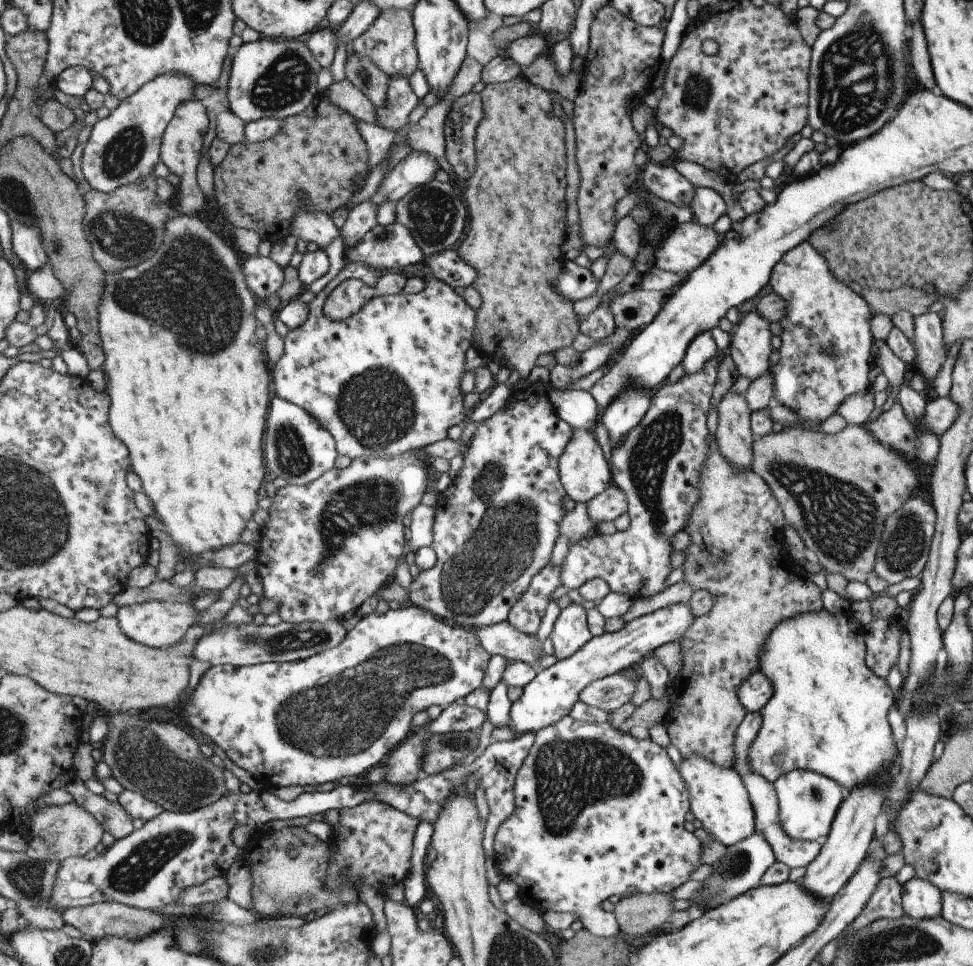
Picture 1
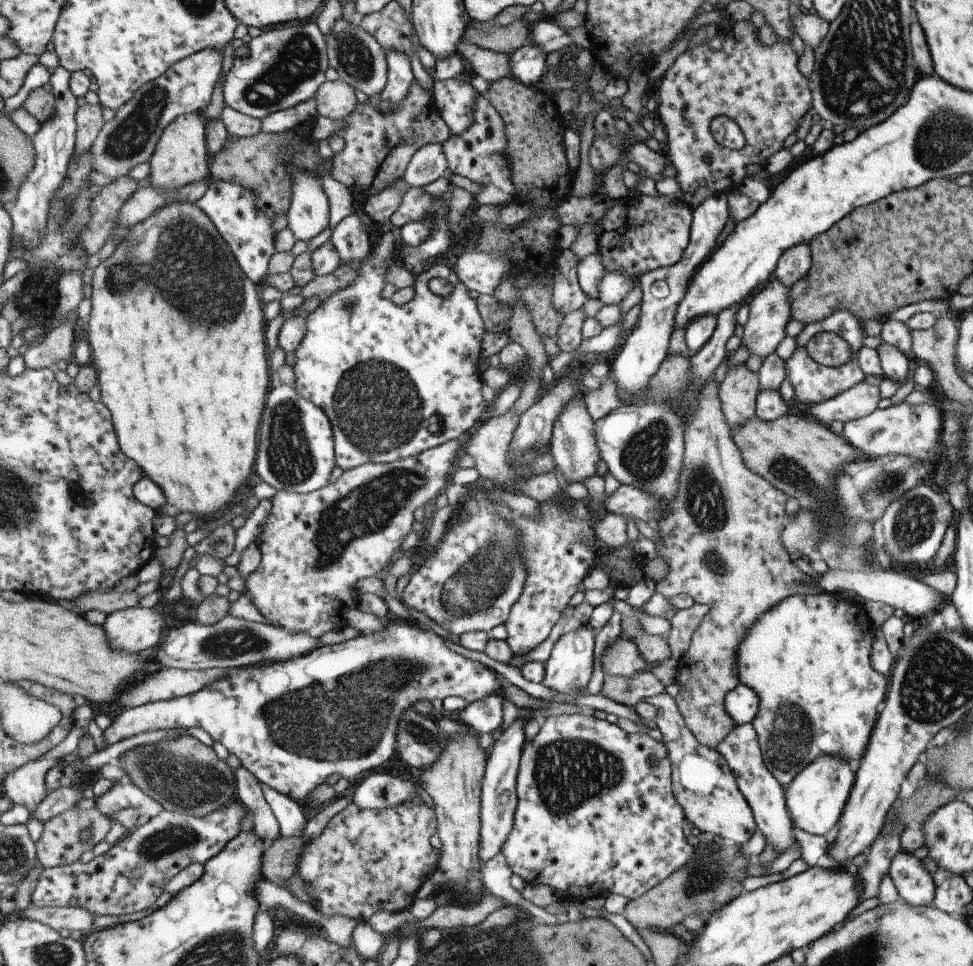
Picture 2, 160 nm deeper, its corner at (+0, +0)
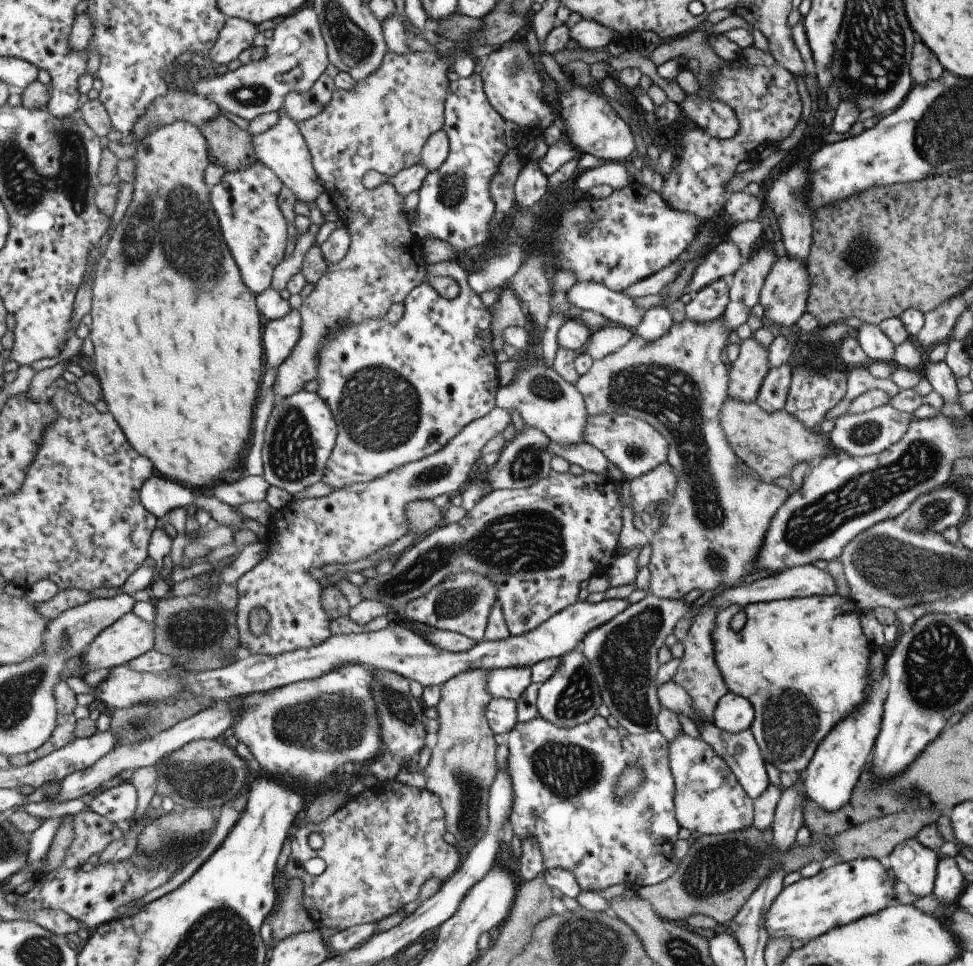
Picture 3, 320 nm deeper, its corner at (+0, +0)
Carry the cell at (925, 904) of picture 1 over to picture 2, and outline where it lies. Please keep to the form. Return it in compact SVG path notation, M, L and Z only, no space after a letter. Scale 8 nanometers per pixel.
M897 851L890 860L887 875L890 876L901 900L914 907L927 907L932 901L935 885L932 876L921 860L911 853Z

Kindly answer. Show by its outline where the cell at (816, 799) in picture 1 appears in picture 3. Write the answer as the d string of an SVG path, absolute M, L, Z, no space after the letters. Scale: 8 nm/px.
M879 648L873 649L868 658L868 685L864 699L851 709L847 716L835 723L816 746L803 774L806 799L812 800L826 811L834 811L849 800L851 791L864 769L874 748L875 737L880 731L884 698L888 685L885 672L887 656Z

